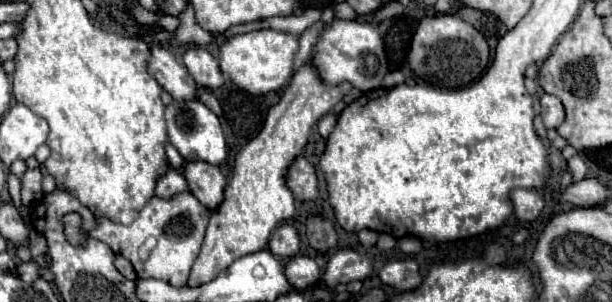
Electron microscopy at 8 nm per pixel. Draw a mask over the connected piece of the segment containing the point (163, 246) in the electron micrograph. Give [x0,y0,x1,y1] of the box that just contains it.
[89,192,209,286]

